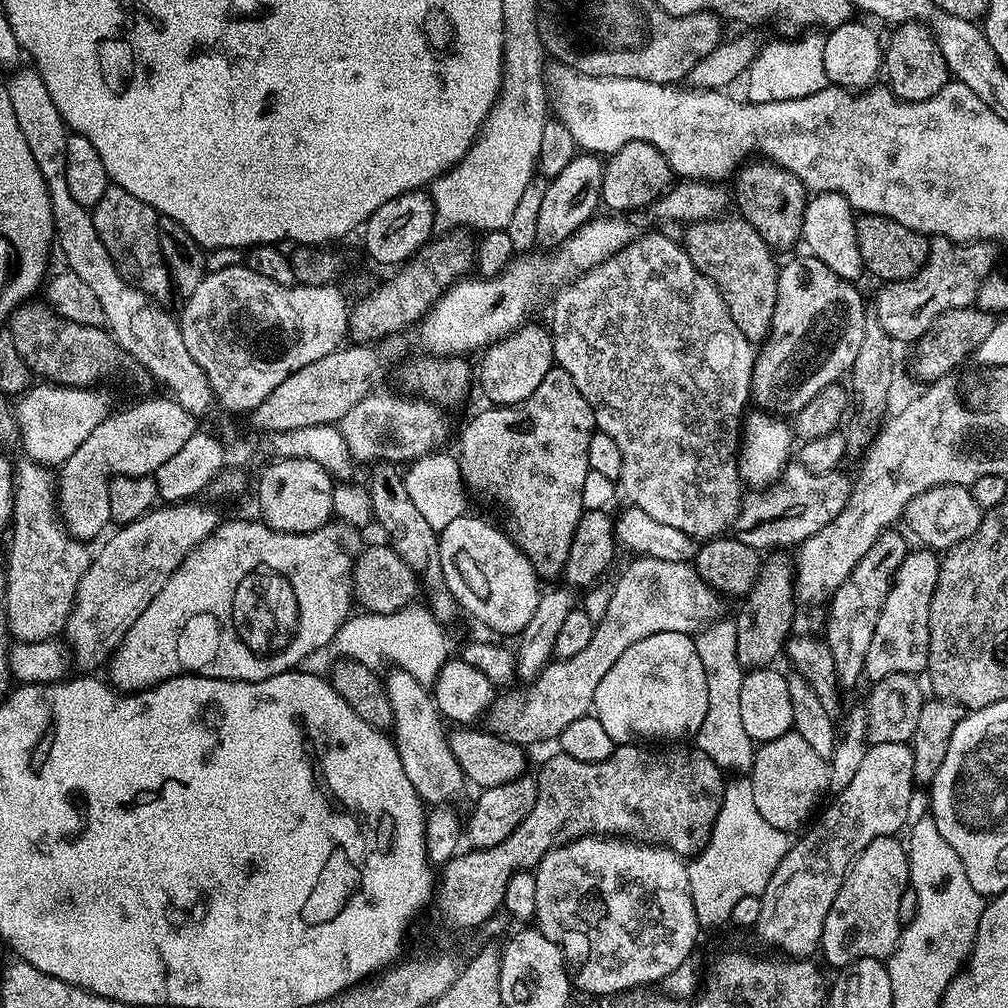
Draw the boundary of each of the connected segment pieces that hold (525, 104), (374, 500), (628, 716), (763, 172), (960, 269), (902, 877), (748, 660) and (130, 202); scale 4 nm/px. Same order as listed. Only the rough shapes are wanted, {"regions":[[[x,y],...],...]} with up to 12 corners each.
{"regions":[[[530,72],[430,188],[435,227],[505,229],[545,145]],[[397,463],[370,465],[375,523],[450,624],[458,605],[438,532],[406,493]],[[687,632],[634,642],[594,715],[617,745],[676,742],[706,722]],[[771,162],[735,173],[734,204],[769,248],[801,239],[804,183]],[[928,240],[924,265],[870,312],[915,342],[946,310],[973,305],[997,245]],[[879,836],[826,914],[819,955],[883,961],[900,940],[908,849]],[[794,564],[759,565],[734,616],[741,669],[771,665],[793,631]],[[109,183],[90,208],[124,279],[149,300],[174,289],[160,216]]]}

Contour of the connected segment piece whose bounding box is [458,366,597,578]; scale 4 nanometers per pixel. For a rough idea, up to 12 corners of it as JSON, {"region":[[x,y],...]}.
{"region":[[554,366],[460,432],[463,483],[559,577],[597,431]]}

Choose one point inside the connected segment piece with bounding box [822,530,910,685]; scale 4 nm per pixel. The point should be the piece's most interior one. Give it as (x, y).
(856, 604)

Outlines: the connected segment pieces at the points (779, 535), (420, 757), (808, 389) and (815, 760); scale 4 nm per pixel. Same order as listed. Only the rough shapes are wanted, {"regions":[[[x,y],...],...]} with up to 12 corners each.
{"regions":[[[799,462],[763,493],[764,518],[738,518],[763,550],[800,545],[846,506],[849,477]],[[409,672],[383,685],[402,770],[425,805],[464,772],[436,699]],[[818,257],[779,265],[750,400],[795,414],[849,371],[866,302]],[[791,730],[748,774],[758,814],[794,832],[828,784],[827,761]]]}

